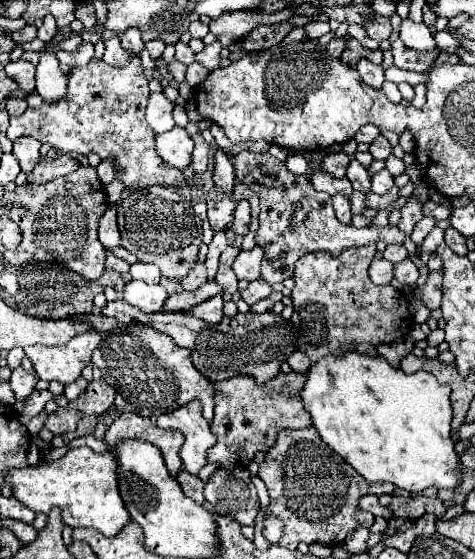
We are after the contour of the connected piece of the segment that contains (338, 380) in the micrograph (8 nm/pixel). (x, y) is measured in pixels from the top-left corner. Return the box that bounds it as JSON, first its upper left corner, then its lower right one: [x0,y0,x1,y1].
[299,351,459,493]

